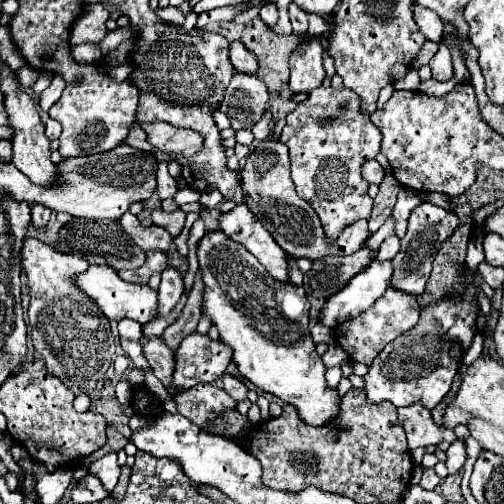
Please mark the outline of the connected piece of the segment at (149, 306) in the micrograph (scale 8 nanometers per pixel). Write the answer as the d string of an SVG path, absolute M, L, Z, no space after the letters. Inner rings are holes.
M90 264L86 272L80 272L78 276L74 276L74 284L76 288L80 288L86 296L90 296L98 306L100 310L104 312L104 316L108 320L124 320L124 318L130 318L130 320L136 320L140 324L146 324L150 322L152 314L156 312L156 292L148 286L138 286L138 284L130 284L130 282L124 282L118 272L108 266L108 264Z

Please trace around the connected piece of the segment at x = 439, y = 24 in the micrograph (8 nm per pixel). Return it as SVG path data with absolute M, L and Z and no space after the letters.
M414 6L414 20L422 34L432 40L432 42L442 42L442 32L444 32L444 22L436 12L430 12L430 8Z

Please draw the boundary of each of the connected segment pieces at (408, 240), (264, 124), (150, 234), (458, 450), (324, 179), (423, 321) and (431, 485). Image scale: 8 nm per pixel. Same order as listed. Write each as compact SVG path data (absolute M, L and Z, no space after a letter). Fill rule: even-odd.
M422 202L418 208L414 208L414 212L410 214L410 220L408 220L408 232L402 238L400 252L392 258L392 264L394 264L392 288L410 292L412 296L422 294L426 280L430 276L430 270L432 270L432 260L434 260L436 252L440 250L440 244L454 232L456 226L458 226L458 218L452 212L448 212L436 204Z
M269 108L265 117L261 118L252 128L251 131L254 135L254 138L259 141L265 141L266 138L270 135L269 122L272 119L272 111Z
M126 212L122 214L120 218L120 224L122 228L126 230L126 234L142 248L142 250L164 250L168 254L168 264L180 272L186 272L186 262L180 258L174 242L172 242L172 236L160 228L160 226L150 226L150 228L144 228L138 218L132 214L132 212Z
M460 440L452 442L448 452L446 452L446 456L448 456L446 458L448 474L456 474L464 466L464 462L466 462L466 446L464 446L464 442L460 442Z
M316 88L304 102L286 114L286 126L280 140L290 148L296 192L312 204L322 220L326 236L334 240L344 226L370 216L372 198L368 196L368 182L362 180L362 164L380 154L382 134L374 128L370 116L360 112L356 92L350 92L350 88ZM340 100L346 100L348 112L342 118L334 118Z
M468 272L466 282L470 284L466 294L448 296L436 304L430 304L428 308L422 308L418 324L404 336L398 336L396 342L390 342L374 358L374 364L368 366L364 382L366 400L374 404L388 400L394 406L410 406L422 402L430 410L440 404L458 372L458 362L450 358L450 340L456 338L464 348L468 348L476 334L474 316L478 316L478 302L476 290L472 288L472 272Z
M426 468L426 470L422 472L422 480L420 480L420 486L422 486L424 490L434 490L438 484L440 484L440 478L436 476L434 468Z

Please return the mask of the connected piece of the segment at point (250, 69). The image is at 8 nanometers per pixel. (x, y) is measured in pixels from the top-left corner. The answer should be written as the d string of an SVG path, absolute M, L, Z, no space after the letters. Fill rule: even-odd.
M234 40L230 42L230 60L232 60L232 66L236 68L236 72L246 72L246 74L256 74L258 70L258 60L256 56L246 50L240 40Z

